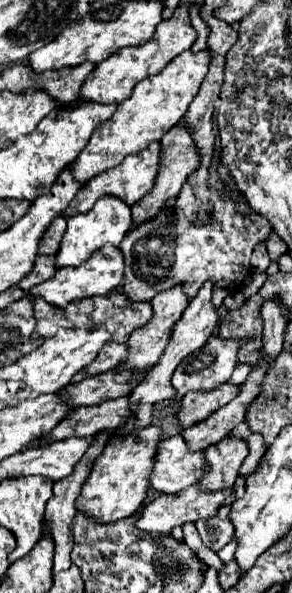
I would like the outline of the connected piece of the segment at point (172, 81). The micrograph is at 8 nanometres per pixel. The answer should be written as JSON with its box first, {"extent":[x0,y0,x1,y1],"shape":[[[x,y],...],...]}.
{"extent":[73,50,211,182],"shape":[[[187,50],[187,52],[179,54],[175,60],[171,60],[163,68],[163,72],[147,76],[139,84],[135,84],[133,94],[127,100],[123,100],[117,106],[117,112],[113,114],[113,118],[105,122],[107,128],[103,128],[103,124],[99,124],[95,128],[89,144],[85,146],[85,150],[73,162],[75,180],[87,182],[93,176],[101,174],[103,170],[109,170],[109,168],[121,164],[125,160],[125,156],[143,152],[151,142],[161,140],[163,134],[167,130],[171,130],[183,118],[189,104],[197,96],[205,76],[207,76],[209,62],[211,62],[209,50],[201,50],[201,52]]]}

